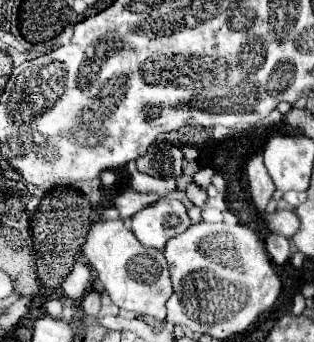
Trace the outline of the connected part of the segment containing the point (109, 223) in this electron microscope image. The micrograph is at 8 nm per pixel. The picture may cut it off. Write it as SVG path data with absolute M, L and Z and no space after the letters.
M99 220L91 226L87 240L81 248L87 266L95 270L109 298L121 308L139 316L153 316L165 320L165 302L171 294L169 270L161 250L145 248L123 220Z

